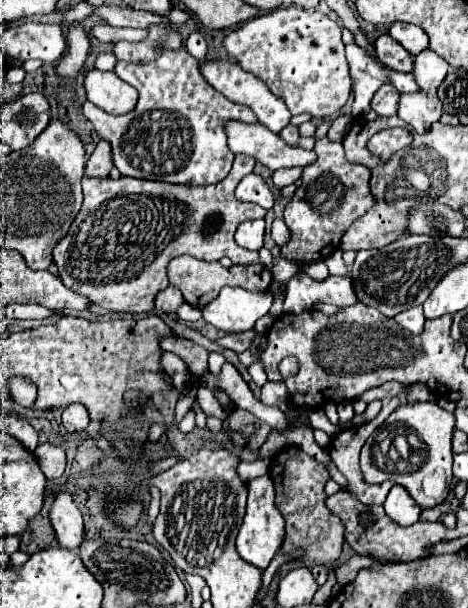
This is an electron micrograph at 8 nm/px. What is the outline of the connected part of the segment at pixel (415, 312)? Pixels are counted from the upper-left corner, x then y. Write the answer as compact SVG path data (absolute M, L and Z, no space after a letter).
M412 307L408 311L402 311L394 319L396 319L396 323L402 329L406 329L406 331L410 331L414 335L424 329L424 313L422 313L422 307Z

